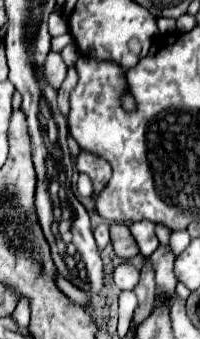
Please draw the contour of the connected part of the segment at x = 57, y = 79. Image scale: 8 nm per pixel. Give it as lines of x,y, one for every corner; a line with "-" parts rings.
49,52
45,62
45,78
49,80
49,84
53,84
53,88
59,88
61,82
65,80
65,74
67,74
67,66
61,60
61,54

